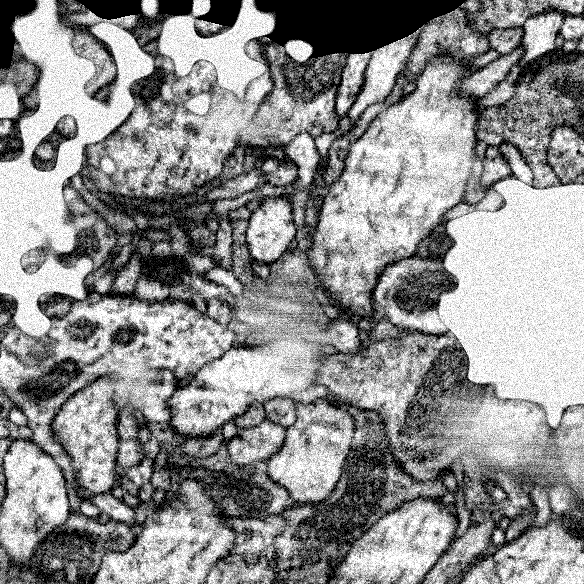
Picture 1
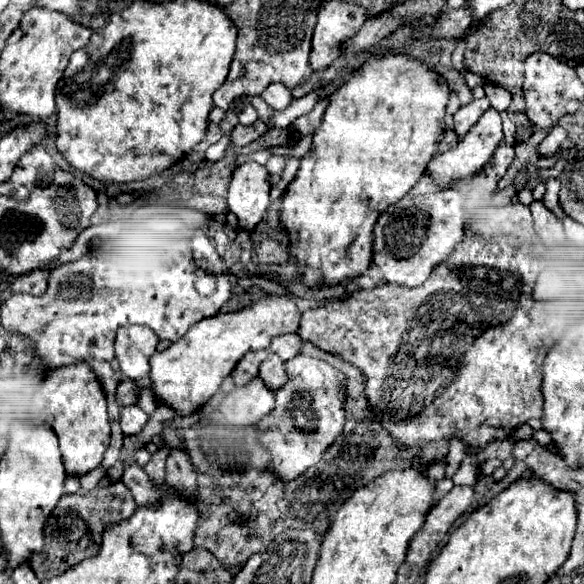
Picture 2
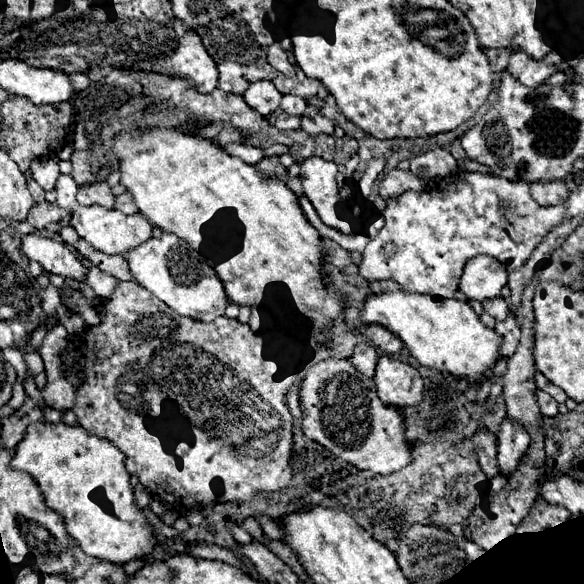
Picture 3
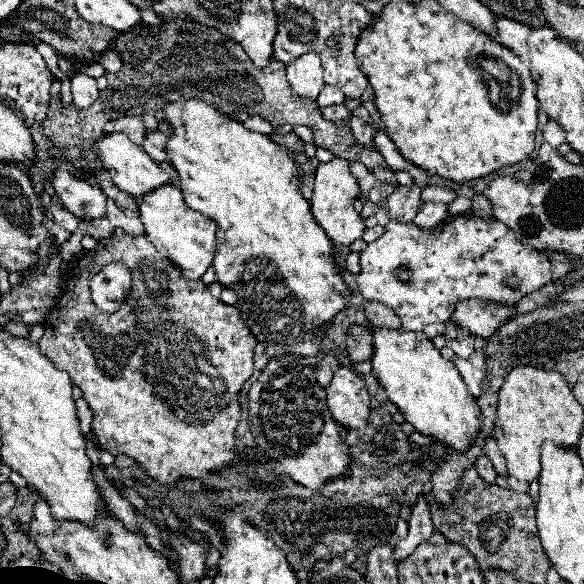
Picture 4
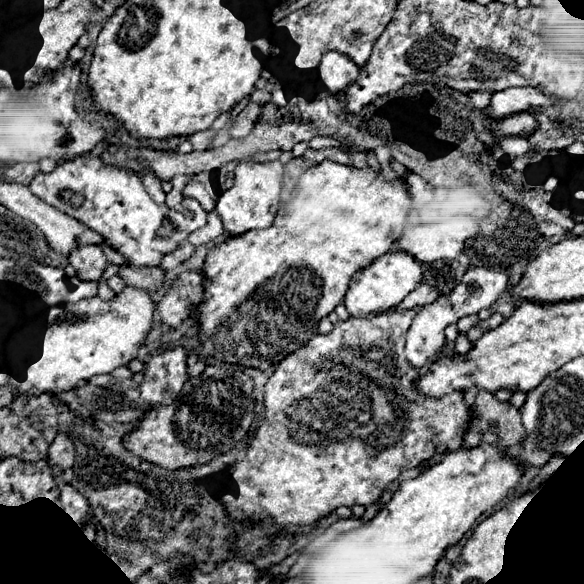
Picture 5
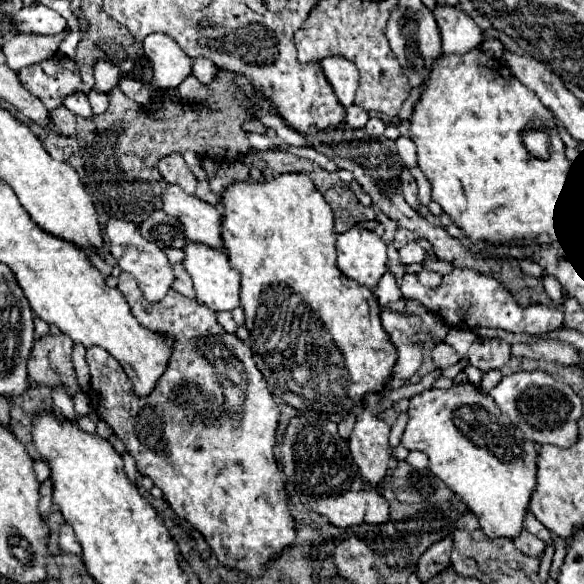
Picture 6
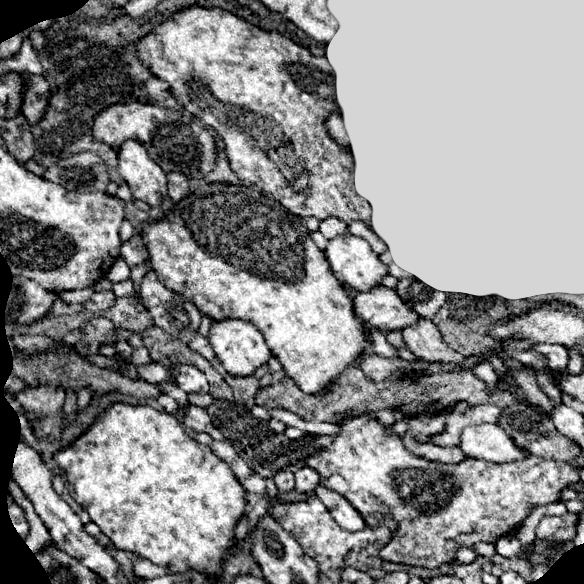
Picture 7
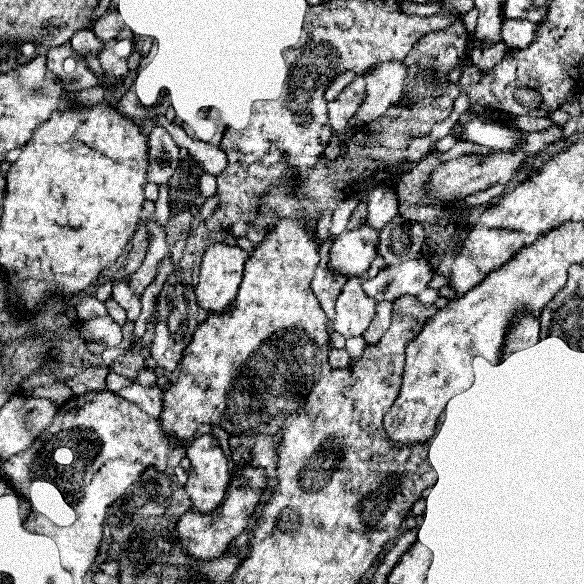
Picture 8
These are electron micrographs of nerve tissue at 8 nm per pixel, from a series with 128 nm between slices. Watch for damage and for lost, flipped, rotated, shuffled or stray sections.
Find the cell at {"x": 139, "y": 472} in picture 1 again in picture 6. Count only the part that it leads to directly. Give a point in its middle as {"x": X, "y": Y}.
{"x": 545, "y": 411}

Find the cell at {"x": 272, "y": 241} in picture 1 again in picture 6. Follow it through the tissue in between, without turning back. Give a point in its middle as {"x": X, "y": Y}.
{"x": 361, "y": 255}

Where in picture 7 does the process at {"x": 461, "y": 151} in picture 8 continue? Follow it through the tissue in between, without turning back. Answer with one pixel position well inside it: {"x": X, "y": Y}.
{"x": 557, "y": 356}

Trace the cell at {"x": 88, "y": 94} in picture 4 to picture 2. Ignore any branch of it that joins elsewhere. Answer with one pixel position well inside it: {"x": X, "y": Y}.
{"x": 471, "y": 153}

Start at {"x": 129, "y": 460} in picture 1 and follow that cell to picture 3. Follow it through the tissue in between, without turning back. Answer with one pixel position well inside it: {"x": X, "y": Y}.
{"x": 497, "y": 308}

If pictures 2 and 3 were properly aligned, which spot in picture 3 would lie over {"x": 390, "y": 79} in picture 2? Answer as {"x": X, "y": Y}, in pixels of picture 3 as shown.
{"x": 142, "y": 120}

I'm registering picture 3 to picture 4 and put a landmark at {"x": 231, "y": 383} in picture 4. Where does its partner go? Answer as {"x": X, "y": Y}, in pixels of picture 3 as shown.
{"x": 287, "y": 411}

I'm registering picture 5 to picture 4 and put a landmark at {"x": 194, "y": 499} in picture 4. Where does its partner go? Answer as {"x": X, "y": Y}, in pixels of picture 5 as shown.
{"x": 277, "y": 517}

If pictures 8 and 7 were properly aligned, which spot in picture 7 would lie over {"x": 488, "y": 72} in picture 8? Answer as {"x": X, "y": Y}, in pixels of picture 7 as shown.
{"x": 564, "y": 404}

